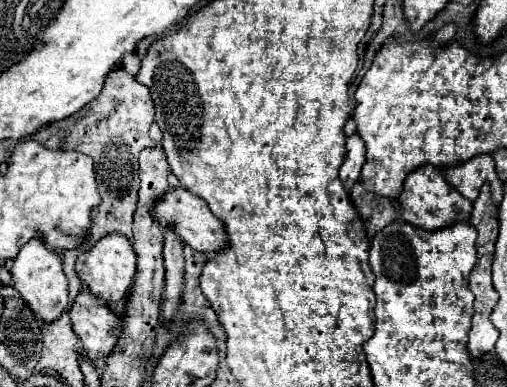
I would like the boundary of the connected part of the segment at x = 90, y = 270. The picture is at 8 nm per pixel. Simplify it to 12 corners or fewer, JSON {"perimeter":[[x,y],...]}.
{"perimeter":[[104,236],[76,260],[82,284],[106,306],[136,276],[128,238]]}

